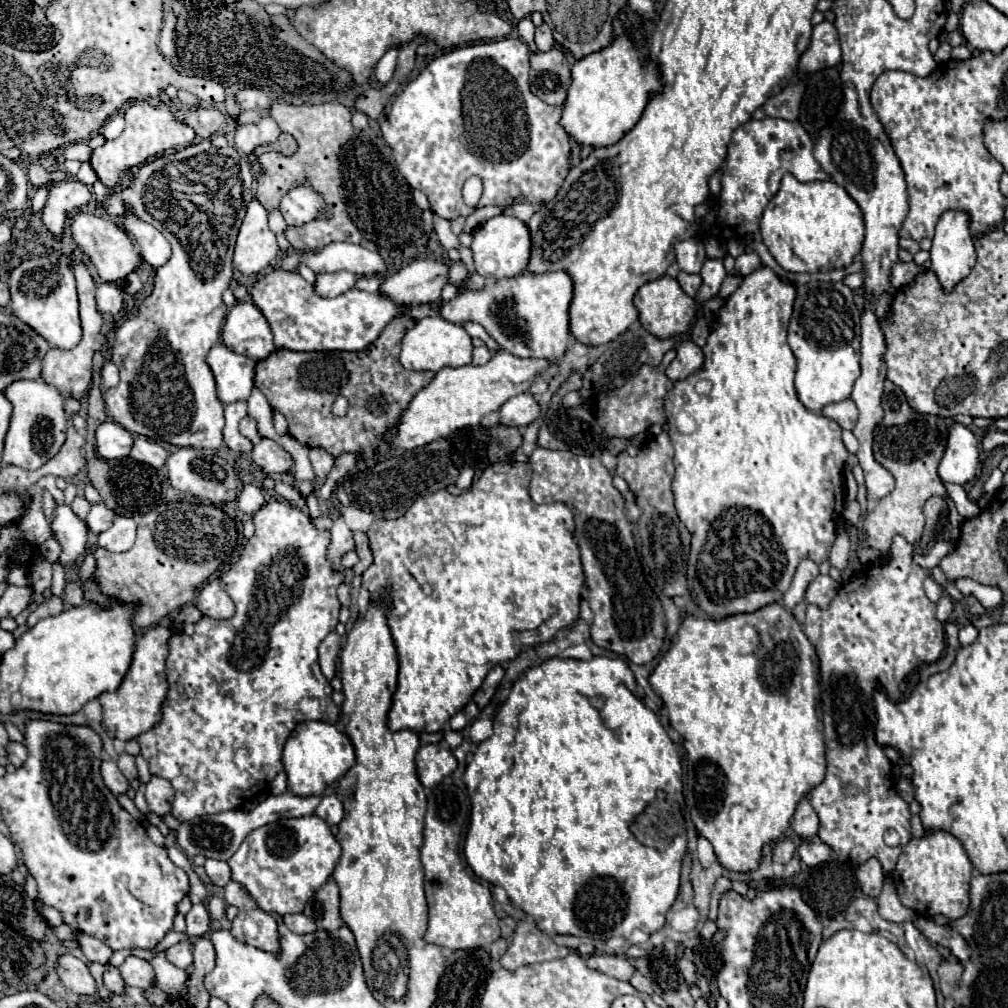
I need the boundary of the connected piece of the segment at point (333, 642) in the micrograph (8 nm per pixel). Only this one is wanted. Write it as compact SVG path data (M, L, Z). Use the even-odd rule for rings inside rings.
M330 632L318 646L318 662L322 668L322 674L332 680L336 676L336 664L340 656L340 636L336 632Z

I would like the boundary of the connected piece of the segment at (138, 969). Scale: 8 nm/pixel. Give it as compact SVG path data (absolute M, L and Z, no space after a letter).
M128 956L126 962L120 966L120 974L122 974L126 986L136 986L140 990L154 986L152 964L138 956Z

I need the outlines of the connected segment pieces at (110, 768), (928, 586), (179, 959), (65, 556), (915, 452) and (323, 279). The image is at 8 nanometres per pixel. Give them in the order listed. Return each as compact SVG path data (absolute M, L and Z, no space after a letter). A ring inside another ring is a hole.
M102 762L102 778L104 778L106 786L110 788L110 792L112 792L114 796L126 794L126 790L130 788L128 778L124 778L124 774L122 774L120 768L116 766L116 762Z
M930 577L924 581L924 589L927 597L934 603L937 603L942 597L942 588Z
M180 942L180 944L172 946L172 948L168 948L168 950L166 950L166 960L168 960L170 964L174 964L176 968L186 970L186 968L192 964L192 950L190 950L190 944Z
M66 504L56 506L54 520L52 520L52 536L62 544L62 554L58 560L64 566L78 564L80 562L78 558L86 548L88 528L78 516L74 516L70 506Z
M884 382L882 406L884 406L884 418L874 430L874 458L876 462L880 462L880 466L884 466L894 476L896 486L888 496L880 498L880 502L872 512L866 514L862 532L864 532L866 546L882 554L888 554L892 546L892 538L896 534L904 536L908 544L916 544L920 540L922 528L924 528L922 508L924 508L924 502L934 494L940 494L948 500L948 520L953 527L961 526L965 519L962 520L954 503L947 496L937 472L938 462L944 454L946 436L948 436L946 424L938 416L922 416L914 412L908 406L902 390L892 382Z
M334 272L334 274L318 274L318 280L314 284L316 292L324 298L336 298L348 290L354 288L356 284L356 274L348 272Z

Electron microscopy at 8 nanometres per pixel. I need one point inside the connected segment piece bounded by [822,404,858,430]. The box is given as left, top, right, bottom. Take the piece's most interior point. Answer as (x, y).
(846, 419)

